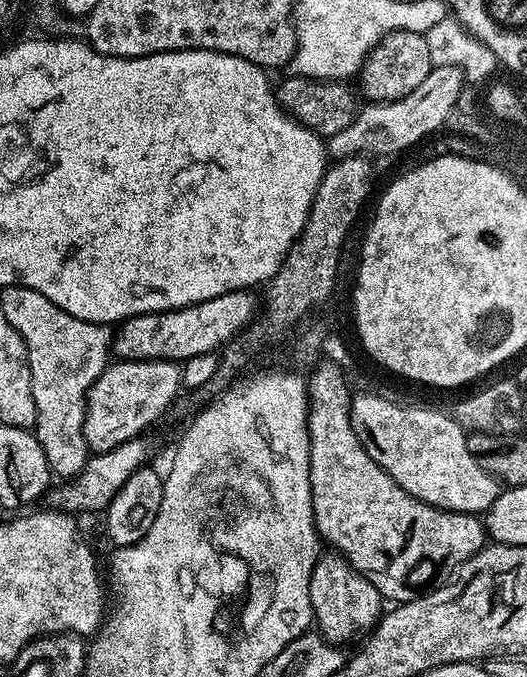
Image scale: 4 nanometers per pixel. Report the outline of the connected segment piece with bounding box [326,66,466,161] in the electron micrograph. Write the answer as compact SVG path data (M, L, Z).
M432 67L422 86L418 86L418 90L406 94L401 100L365 103L357 111L354 122L346 126L346 130L338 130L338 134L327 137L329 157L333 161L346 160L351 156L377 158L376 156L392 156L395 152L406 151L407 148L415 149L421 141L439 133L439 128L443 129L447 125L454 110L454 102L458 102L464 87L466 81L461 68Z

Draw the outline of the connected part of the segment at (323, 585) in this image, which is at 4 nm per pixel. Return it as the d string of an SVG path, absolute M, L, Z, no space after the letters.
M321 555L317 559L310 574L310 606L319 635L328 643L339 645L340 640L348 640L359 632L364 634L375 628L382 615L382 597L379 590L361 572L356 572L343 556L328 555L332 556Z

